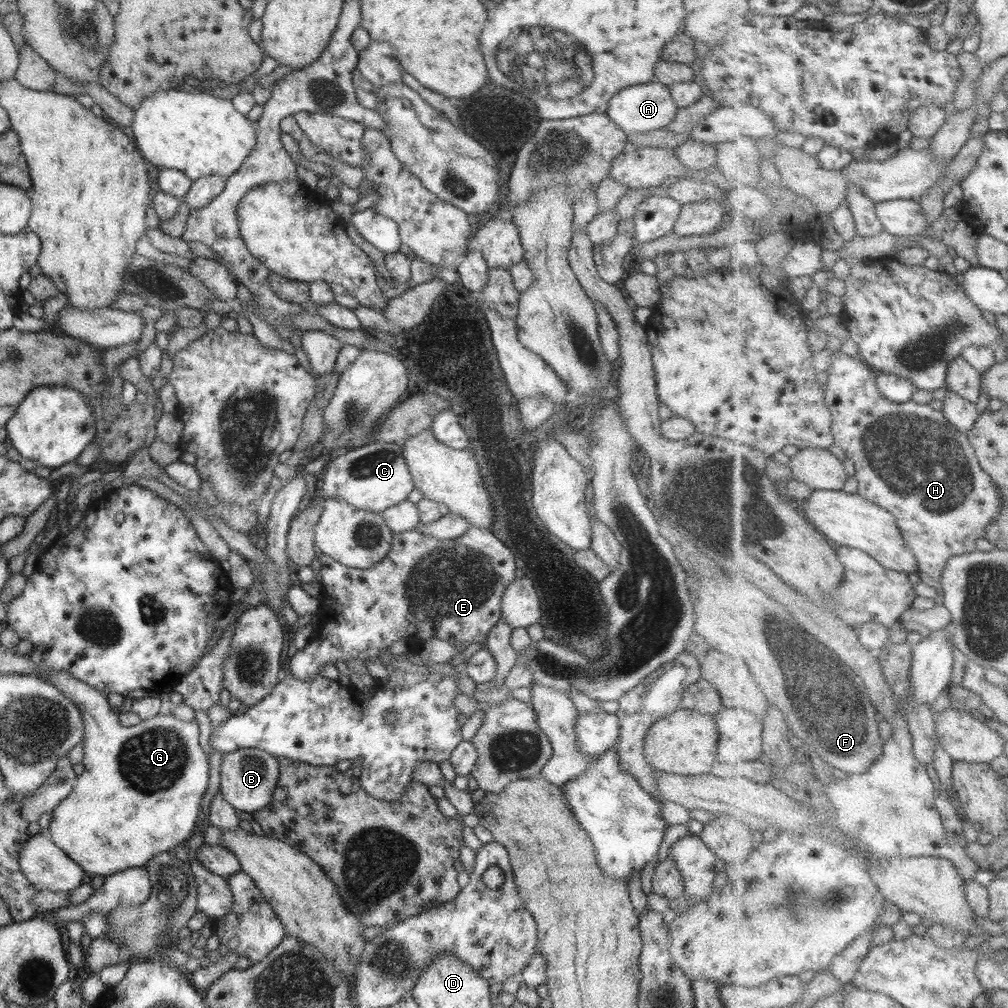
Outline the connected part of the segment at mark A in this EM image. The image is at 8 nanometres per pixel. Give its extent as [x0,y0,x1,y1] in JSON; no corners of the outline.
[605,81,678,135]

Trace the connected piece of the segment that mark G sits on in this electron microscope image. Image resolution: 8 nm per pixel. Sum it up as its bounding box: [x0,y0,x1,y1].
[46,672,209,878]

